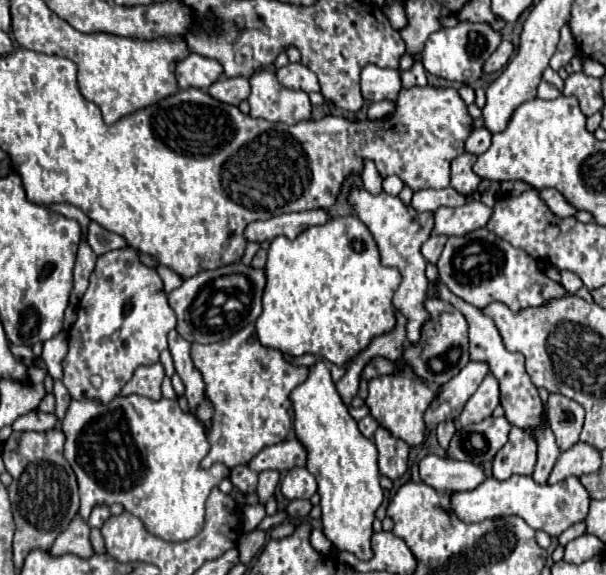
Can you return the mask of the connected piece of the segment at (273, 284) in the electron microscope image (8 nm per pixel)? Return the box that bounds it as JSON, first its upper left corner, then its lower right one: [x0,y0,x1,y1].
[256,216,400,366]

